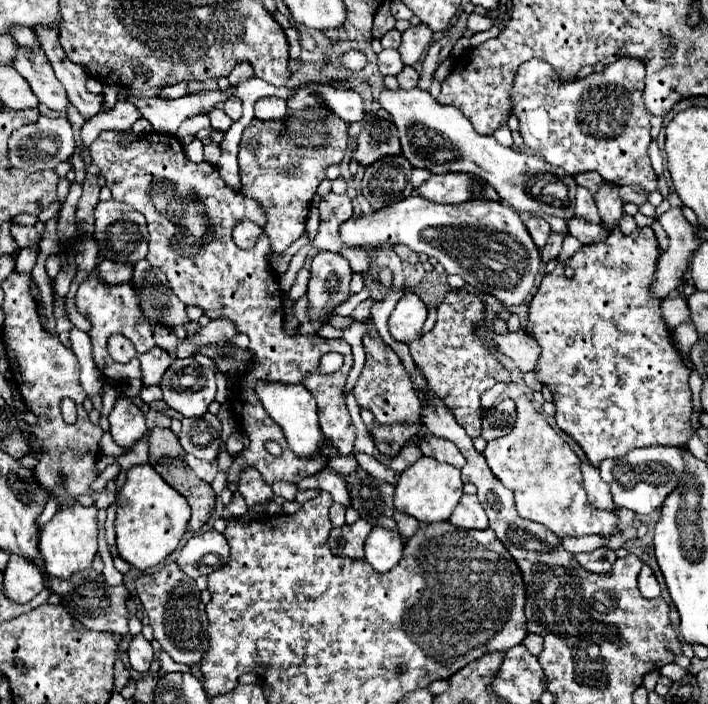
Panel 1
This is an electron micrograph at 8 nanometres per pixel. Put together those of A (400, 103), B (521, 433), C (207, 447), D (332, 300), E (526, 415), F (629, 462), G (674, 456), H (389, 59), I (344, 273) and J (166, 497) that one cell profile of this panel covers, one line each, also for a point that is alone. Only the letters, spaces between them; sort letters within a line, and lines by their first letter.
A
B E
C
D I
F G
H
J

